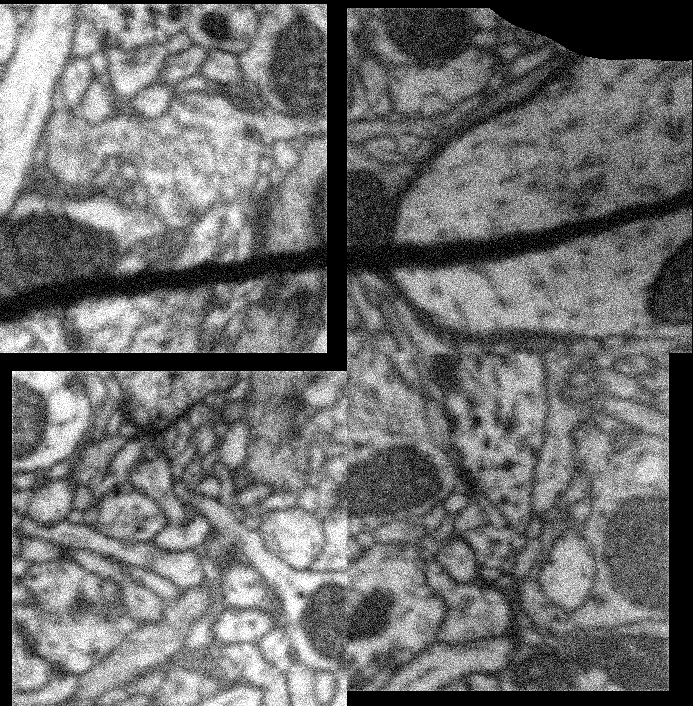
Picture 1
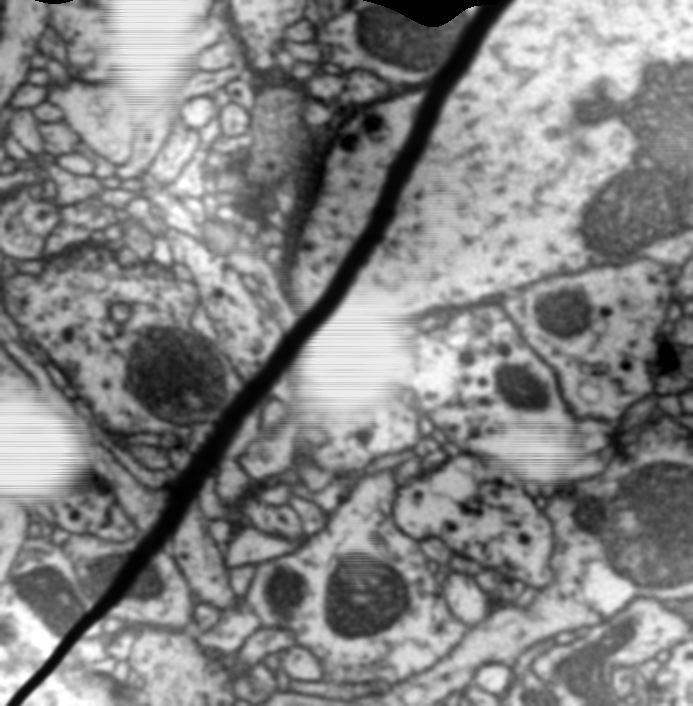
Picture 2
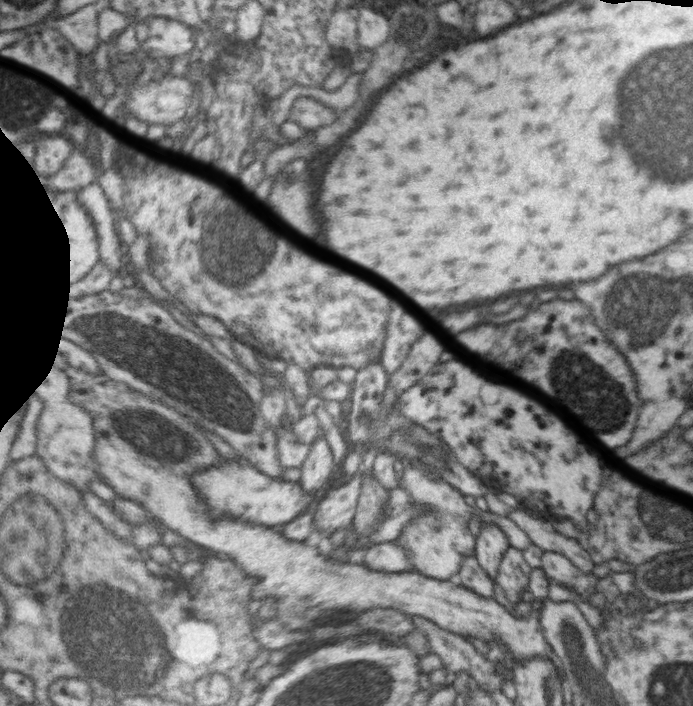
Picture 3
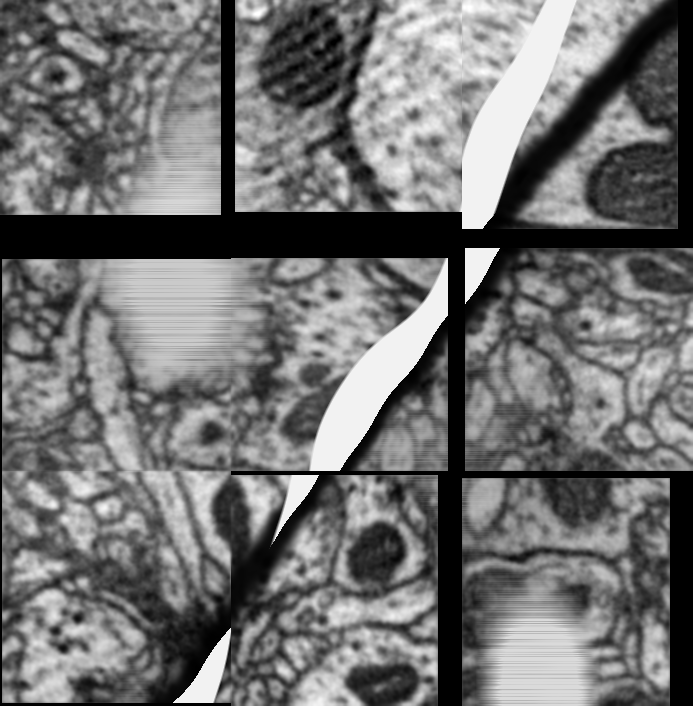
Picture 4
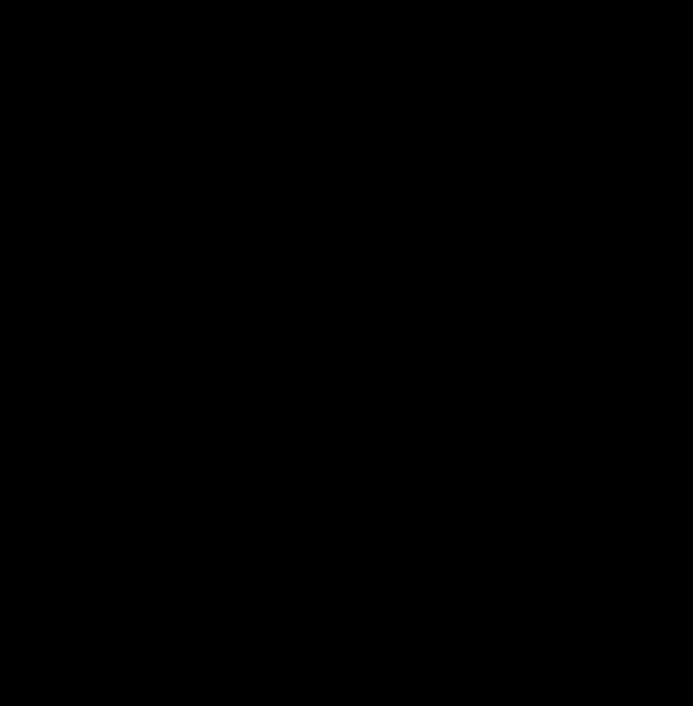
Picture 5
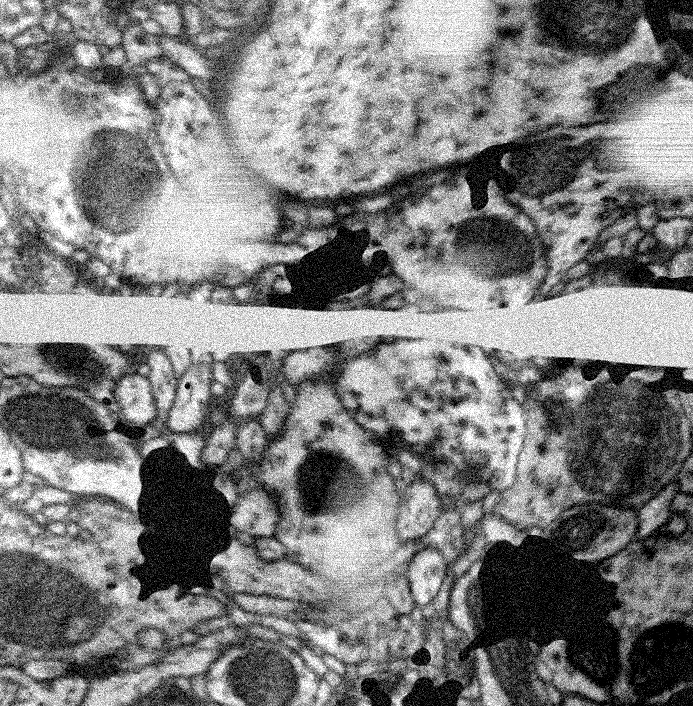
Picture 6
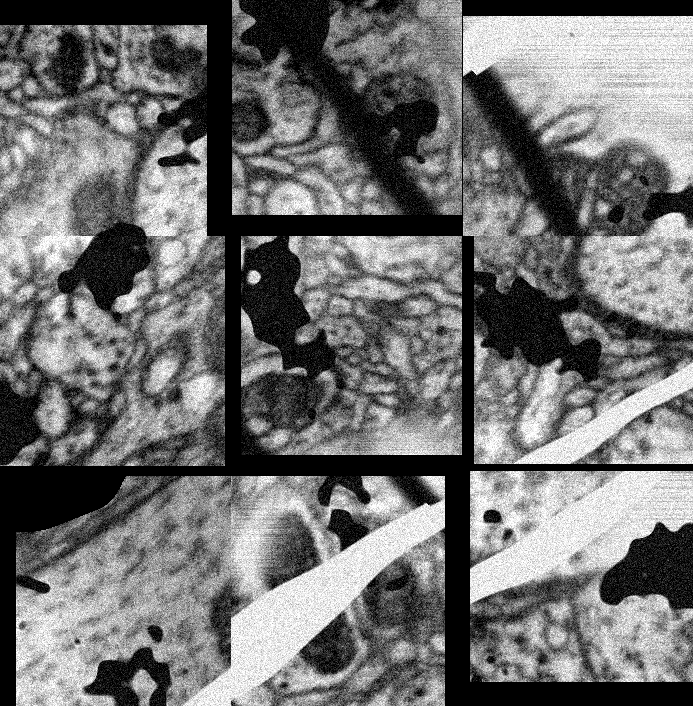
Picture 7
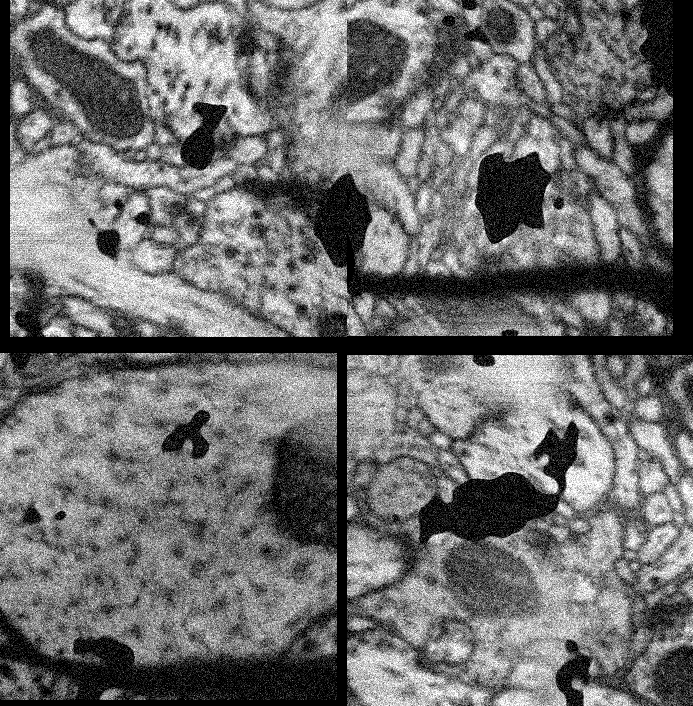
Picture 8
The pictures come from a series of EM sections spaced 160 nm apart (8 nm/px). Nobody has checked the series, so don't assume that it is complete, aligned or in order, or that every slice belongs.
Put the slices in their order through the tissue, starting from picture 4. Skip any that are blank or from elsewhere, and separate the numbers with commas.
4, 1, 7, 2, 6, 3, 8

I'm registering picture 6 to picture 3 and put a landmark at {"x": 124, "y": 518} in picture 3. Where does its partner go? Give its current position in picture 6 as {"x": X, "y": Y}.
{"x": 22, "y": 489}

